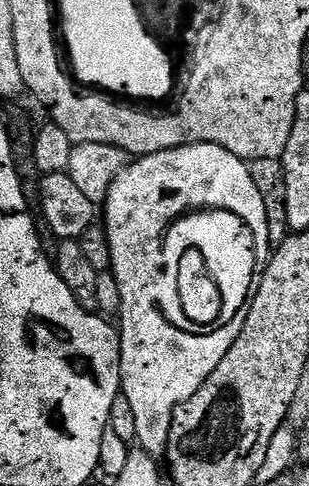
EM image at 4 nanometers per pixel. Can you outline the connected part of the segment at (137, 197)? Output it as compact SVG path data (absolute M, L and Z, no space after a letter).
M193 143L187 147L177 147L135 158L112 181L106 194L104 210L106 210L104 226L110 250L110 271L116 277L116 285L120 285L120 309L116 316L120 341L120 377L122 378L120 393L128 397L128 405L132 408L132 417L136 421L137 446L150 455L162 457L166 454L174 411L184 401L188 401L188 397L192 397L192 393L196 393L196 389L200 389L204 381L208 381L212 369L216 369L216 365L224 361L228 349L232 349L236 337L240 337L240 329L244 329L248 309L256 297L256 289L260 285L262 274L272 254L272 244L268 237L268 221L264 217L264 201L256 190L256 184L252 182L252 173L247 160L228 153L228 149L220 145Z

